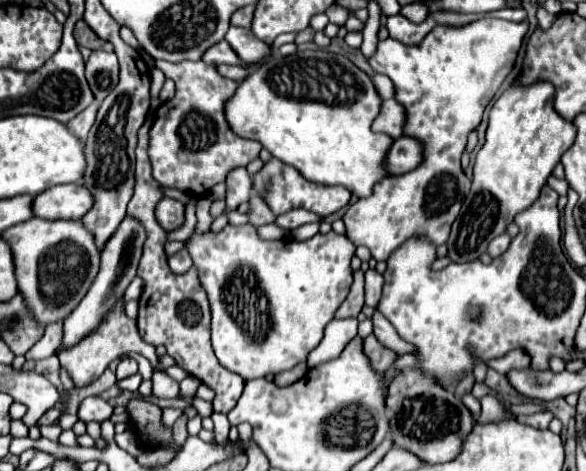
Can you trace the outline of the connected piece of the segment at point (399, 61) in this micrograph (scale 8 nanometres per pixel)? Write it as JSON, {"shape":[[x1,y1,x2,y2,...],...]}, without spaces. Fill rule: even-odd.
{"shape":[[479,19,467,27,435,27,419,45,407,47,395,39,379,41,375,55,369,65,375,73,387,75,395,85,395,99,405,109,403,135,417,139,423,145,423,161,417,169,403,175,387,175,373,187,373,195,353,203,343,221,347,227,347,237,353,245,369,247,377,261,387,261,391,251,395,251,403,241,415,233,427,235,435,245,441,245,449,237,451,223,461,211,461,203,469,193,471,181,461,169,461,155,467,145,467,135,479,127,481,117,505,77,511,73,521,41,529,29,528,21,520,23,503,19]]}

